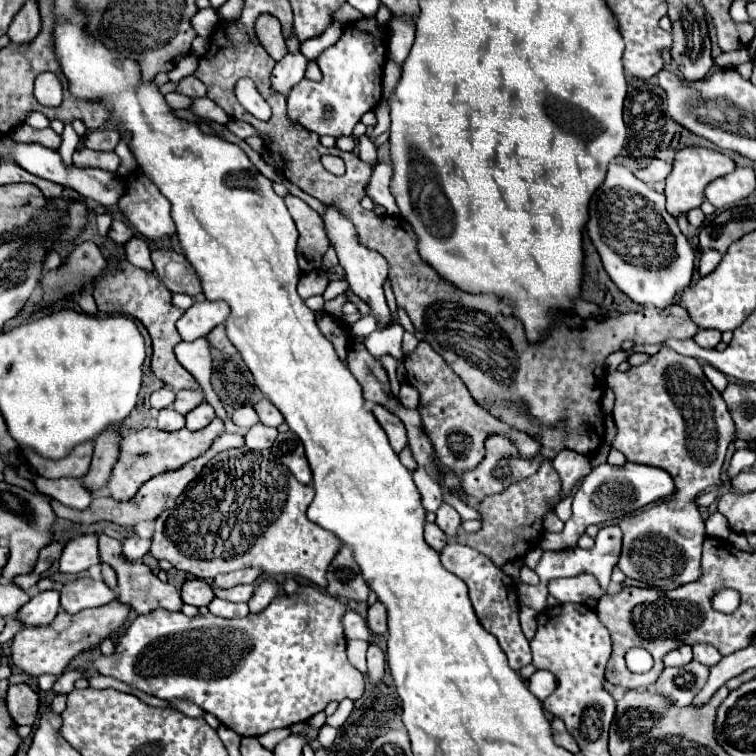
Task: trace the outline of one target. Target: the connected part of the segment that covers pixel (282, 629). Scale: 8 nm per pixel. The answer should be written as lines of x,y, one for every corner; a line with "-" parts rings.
301,586
299,594
295,594
299,598
289,598
289,596
279,596
277,600
273,600
269,604
269,608
265,608
263,612
259,614
249,614
245,618
217,618
213,614
197,614
193,618
185,616
183,612
169,612
165,608
157,608
149,614
141,614
137,616
129,628
125,628
121,634
115,636
115,652
113,654
97,654
91,658
91,668
103,676
113,676
145,694
151,694
151,696
157,696
157,698
163,698
163,700
187,700
187,702
193,702
197,704
203,712
209,712
213,716
217,716
221,720
221,724
225,724
227,728
231,728
233,732
237,732
239,736
261,736
269,730
275,730
275,728
289,728
291,724
297,724
297,722
305,722
309,720
313,714
325,710
325,706
333,700
341,702
343,698
351,698
351,700
357,700
363,696
365,692
365,676
353,668
347,660
347,654
345,654
345,636
343,636
343,626
341,626
341,616
345,614
347,606
341,604
337,598
329,596
329,594
321,594
317,588
313,586

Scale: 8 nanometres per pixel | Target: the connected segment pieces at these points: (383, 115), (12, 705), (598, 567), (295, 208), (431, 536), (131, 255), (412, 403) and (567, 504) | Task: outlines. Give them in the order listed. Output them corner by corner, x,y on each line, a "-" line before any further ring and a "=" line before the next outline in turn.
381,100
381,104
373,112
375,112
375,118
377,118
377,124
375,124
371,136
379,136
389,128
389,102
=
15,684
7,690
7,710
17,724
33,726
39,716
41,698
27,684
=
605,526
599,530
599,536
595,538
593,550
581,550
575,546
575,548
567,548
567,550
559,550
559,552
545,552
535,572
539,574
541,584
545,584
549,578
593,574
597,578
597,582
601,584
601,588
607,590
609,580
611,580
611,570
617,564
619,552
621,552
621,530
619,530
619,526
=
287,194
283,196
283,200
299,230
299,244
297,244
299,268
303,274
309,274
319,269
325,252
329,250
329,240
325,238
323,220
311,206
307,206
297,196
=
425,524
425,540
431,548
435,548
437,552
441,552
447,546
445,534
441,532
441,528
437,528
437,524
=
133,236
127,244
125,244
125,252
127,252
127,260
137,266
137,268
143,268
147,272
153,270
153,262
149,258
149,246
145,240
=
407,382
401,384
399,400
401,400
401,404
405,404
405,408
417,408
419,406
419,392
417,392
417,388
413,388
=
580,478
576,482
575,486
573,487
573,489
572,489
570,495
567,497
567,499
560,501
555,507
556,514
564,522
566,522
572,515
571,504
572,504
574,495
577,492
577,490
579,489
582,481
583,481
583,478

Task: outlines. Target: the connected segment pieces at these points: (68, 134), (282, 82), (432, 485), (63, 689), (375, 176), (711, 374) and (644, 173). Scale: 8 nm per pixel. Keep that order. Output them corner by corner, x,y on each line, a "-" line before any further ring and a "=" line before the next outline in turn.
65,124
65,130
63,130
61,138
63,138
63,142
61,142
61,146
59,146
59,154
61,154
61,158
63,158
63,164
65,164
65,166
73,166
71,156
73,156
73,152
77,150
77,144
79,144
81,138
75,134
75,130
73,130
71,124
=
297,52
297,54
285,54
273,68
271,72
271,88
273,92
281,92
287,96
295,84
299,84
305,76
307,68
307,58
=
417,466
417,470
413,472
413,480
415,480
415,484
417,484
419,492
421,492
425,510
427,510
427,512
437,512
437,508
439,508
441,502
443,502
439,484
437,484
437,482
433,480
433,476
431,476
425,468
421,468
421,466
=
65,672
65,674
61,674
61,676
57,678
57,682
55,682
55,686
53,686
51,692
53,692
55,696
57,696
57,694
67,694
67,692
71,692
77,678
83,678
83,676
81,676
79,672
=
377,164
373,168
373,174
369,178
369,184
367,184
367,196
375,202
375,204
381,204
387,208
387,214
389,216
397,216
399,214
399,208
395,204
395,198
389,190
389,180
391,180
391,166
389,164
=
705,364
705,366
703,366
703,372
705,372
705,376
711,380
711,384
713,384
719,392
723,392
723,390
725,390
725,386
727,386
727,378
725,378
717,368
713,368
713,366
=
653,158
645,168
639,168
639,170
633,170
633,174
643,180
645,184
655,184
659,180
665,180
671,172
671,164
659,160
659,158

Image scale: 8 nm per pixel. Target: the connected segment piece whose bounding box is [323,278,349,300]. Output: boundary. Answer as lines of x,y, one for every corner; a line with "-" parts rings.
343,278
343,280
331,280
329,286
327,286
327,290
323,292
323,298
325,298
325,300
331,300
331,298
335,298
337,294
343,294
347,288
349,288
349,286
345,284
345,278

